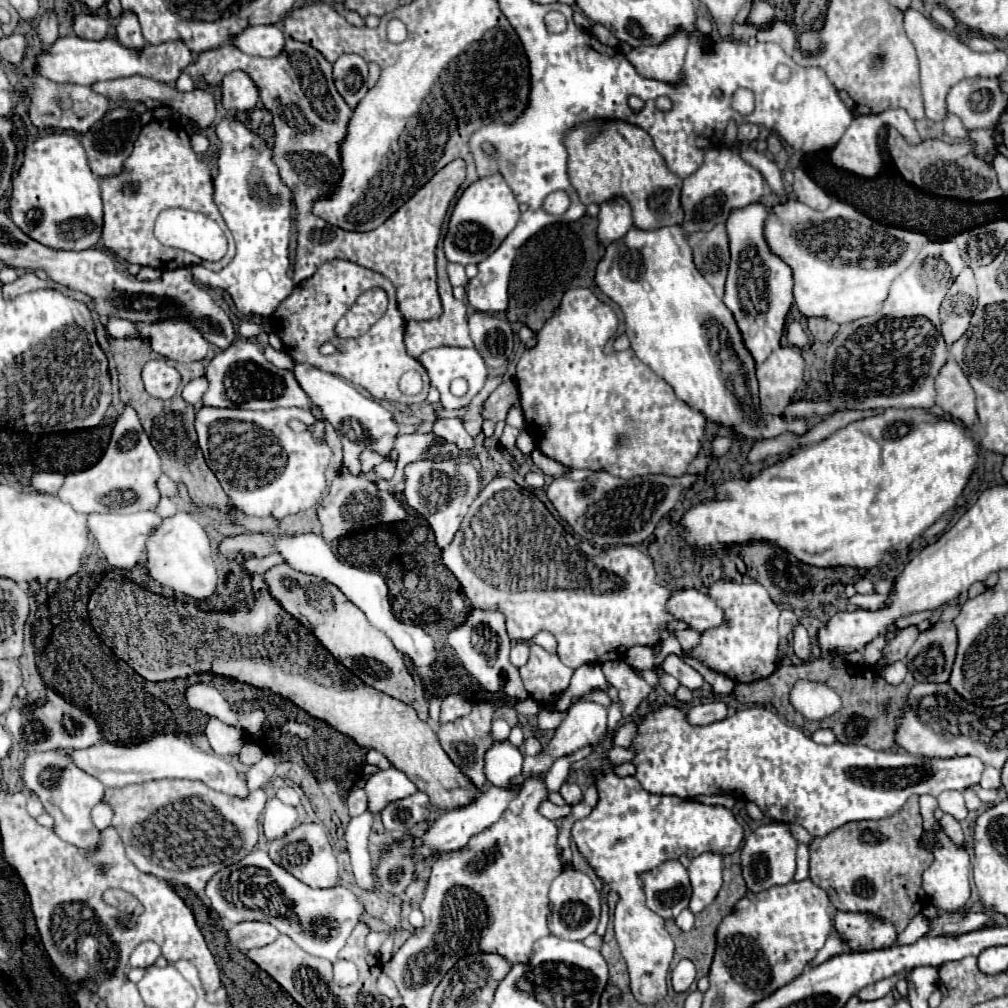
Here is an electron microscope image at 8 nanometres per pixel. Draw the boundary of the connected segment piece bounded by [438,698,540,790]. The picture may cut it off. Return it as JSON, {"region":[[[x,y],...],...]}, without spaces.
{"region":[[[526,698],[524,702],[504,702],[504,700],[488,700],[488,702],[480,702],[480,704],[474,704],[472,712],[466,714],[466,716],[460,716],[456,718],[454,722],[446,722],[438,728],[438,738],[440,738],[440,744],[444,748],[444,752],[452,758],[452,762],[472,780],[472,784],[476,784],[478,790],[484,788],[486,784],[486,776],[484,776],[484,752],[492,746],[492,734],[490,734],[490,722],[492,722],[492,716],[498,708],[512,708],[512,710],[518,710],[518,714],[524,714],[524,716],[530,716],[530,714],[538,714],[540,712],[540,704],[532,698]]]}

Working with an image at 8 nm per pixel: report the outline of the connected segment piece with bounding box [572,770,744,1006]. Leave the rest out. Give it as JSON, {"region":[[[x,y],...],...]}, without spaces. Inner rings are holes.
{"region":[[[612,770],[602,772],[596,780],[598,786],[598,804],[592,810],[592,814],[584,820],[574,822],[572,826],[572,838],[578,844],[580,854],[588,860],[588,864],[594,868],[598,878],[610,888],[620,894],[618,906],[614,910],[614,933],[618,940],[618,946],[622,950],[622,956],[628,964],[628,974],[630,974],[630,988],[634,998],[640,1004],[652,1006],[660,1002],[666,996],[666,980],[668,980],[668,970],[674,954],[674,942],[670,934],[664,928],[664,918],[648,910],[644,902],[644,880],[642,874],[648,870],[654,870],[656,866],[668,862],[668,860],[678,860],[682,854],[694,858],[704,852],[714,852],[720,856],[734,854],[744,838],[744,828],[732,814],[732,810],[724,806],[704,806],[694,800],[684,800],[678,796],[654,796],[648,794],[640,782],[634,776],[620,778]]]}

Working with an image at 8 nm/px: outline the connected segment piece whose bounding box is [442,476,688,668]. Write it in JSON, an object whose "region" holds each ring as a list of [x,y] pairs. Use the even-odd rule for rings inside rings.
{"region":[[[506,476],[494,478],[478,494],[454,540],[442,550],[442,562],[456,576],[474,608],[498,608],[504,612],[506,628],[512,640],[530,640],[542,630],[552,632],[558,640],[560,660],[570,668],[592,662],[602,664],[608,660],[624,660],[628,648],[636,644],[652,646],[670,636],[670,630],[688,628],[684,622],[676,622],[668,614],[666,600],[670,596],[670,588],[656,580],[652,560],[644,552],[636,546],[598,550],[586,540],[576,540],[548,512],[532,490],[518,486]],[[662,624],[668,624],[670,630],[662,632]]]}

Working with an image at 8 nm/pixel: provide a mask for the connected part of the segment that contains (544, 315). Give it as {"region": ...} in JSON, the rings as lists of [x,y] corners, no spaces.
{"region":[[[584,216],[576,222],[554,224],[534,234],[518,252],[510,276],[510,308],[508,318],[526,324],[530,330],[538,332],[542,324],[556,312],[562,294],[568,288],[584,286],[596,288],[594,274],[596,266],[604,256],[604,248],[596,236],[598,220]]]}

